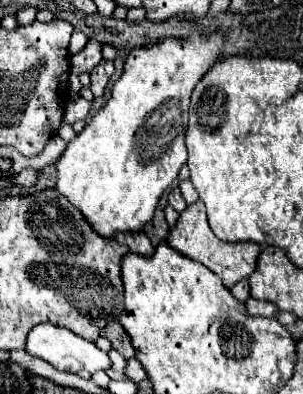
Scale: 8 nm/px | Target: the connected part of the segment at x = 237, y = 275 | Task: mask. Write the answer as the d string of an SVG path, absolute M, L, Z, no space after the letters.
M199 199L179 215L177 225L171 229L171 233L167 237L167 243L173 249L177 249L179 253L187 255L189 259L203 263L207 269L211 269L215 275L219 275L227 287L233 287L241 279L247 279L253 273L253 269L257 265L257 257L261 253L261 247L253 245L253 243L225 243L225 241L217 239L215 233L211 233L211 227L209 227L207 215L205 215L205 205Z

